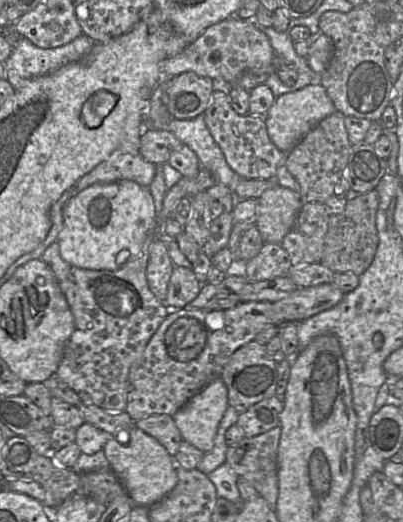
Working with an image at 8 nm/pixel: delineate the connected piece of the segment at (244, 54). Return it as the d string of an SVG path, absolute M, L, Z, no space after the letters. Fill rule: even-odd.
M232 16L208 27L184 51L167 58L162 64L163 80L193 72L200 77L212 79L217 85L229 85L245 70L271 65L274 56L268 36L255 25L255 17L253 20L242 20Z

